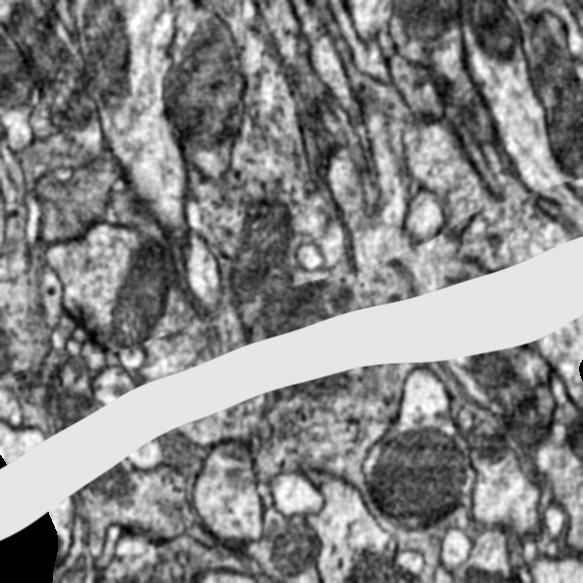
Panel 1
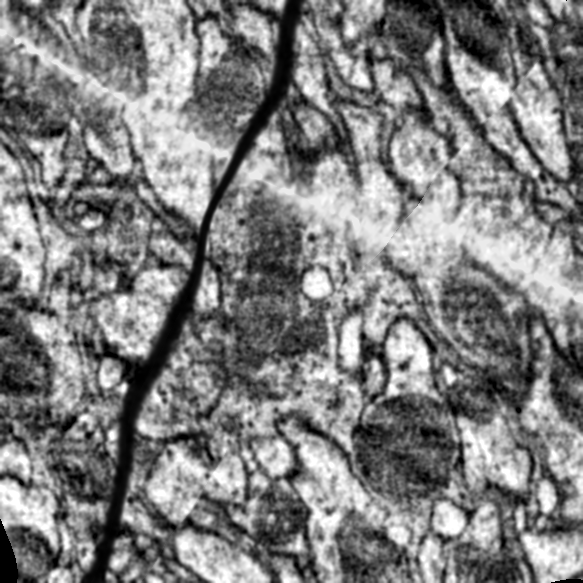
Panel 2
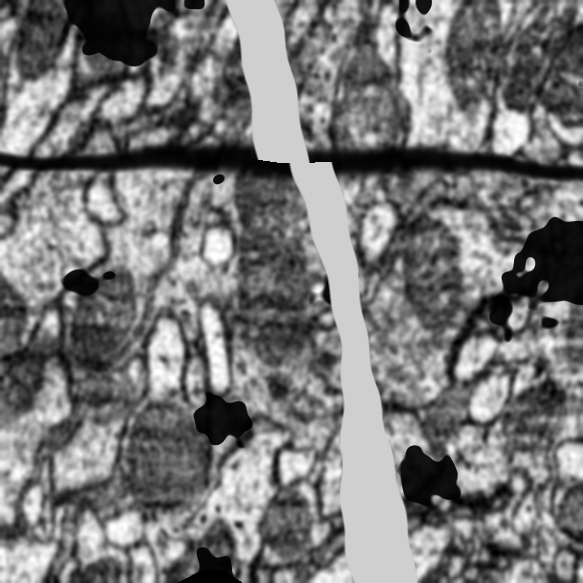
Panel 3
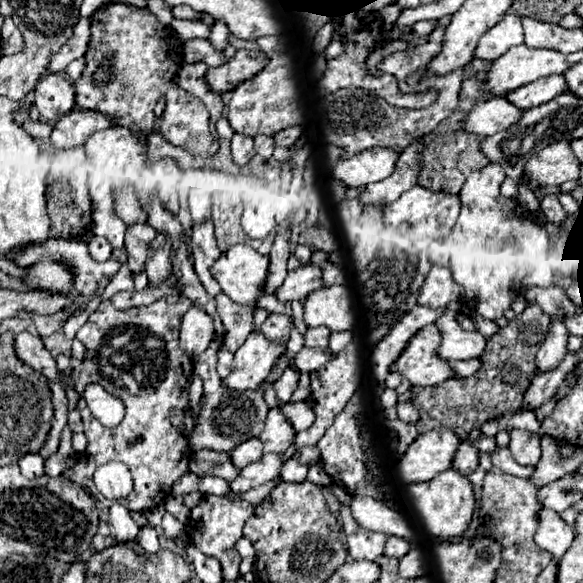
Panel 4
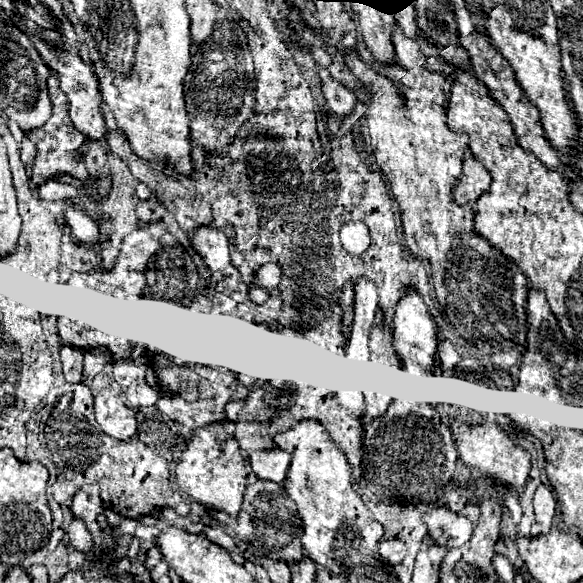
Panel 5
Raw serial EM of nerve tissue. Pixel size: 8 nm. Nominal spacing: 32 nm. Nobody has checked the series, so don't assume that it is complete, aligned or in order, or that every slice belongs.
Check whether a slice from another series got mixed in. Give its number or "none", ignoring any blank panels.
4

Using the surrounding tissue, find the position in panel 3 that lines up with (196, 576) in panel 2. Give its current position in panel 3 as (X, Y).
(425, 578)

